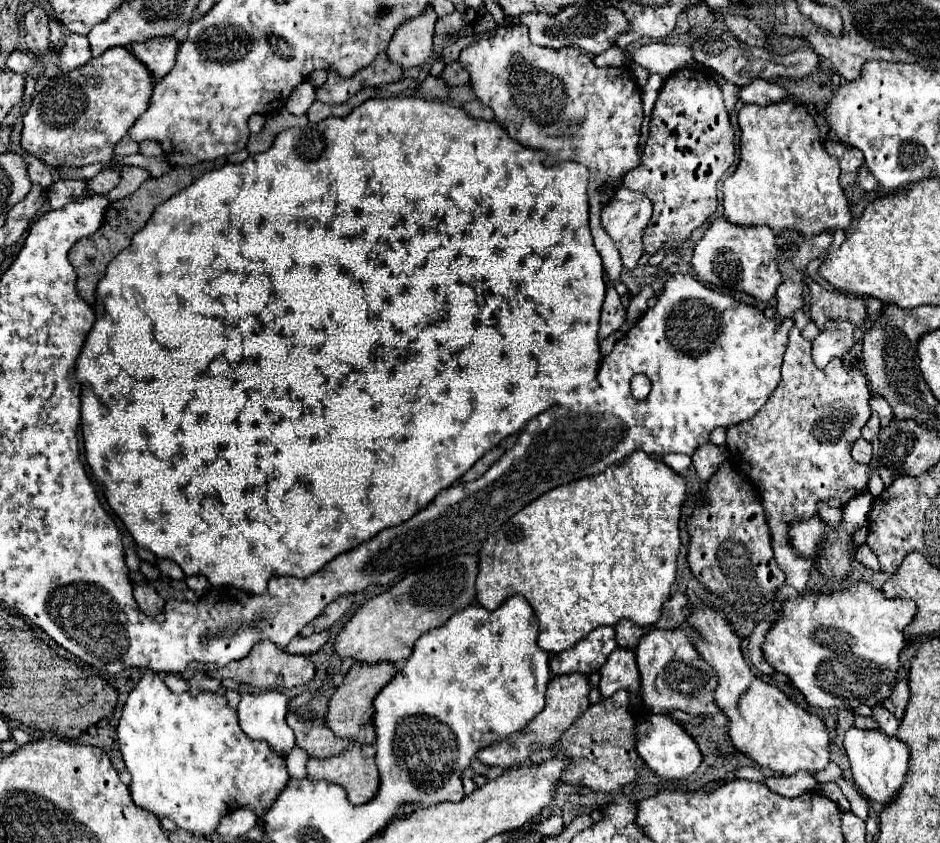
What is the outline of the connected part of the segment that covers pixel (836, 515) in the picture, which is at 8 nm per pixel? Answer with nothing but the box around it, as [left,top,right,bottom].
[819,504,841,526]

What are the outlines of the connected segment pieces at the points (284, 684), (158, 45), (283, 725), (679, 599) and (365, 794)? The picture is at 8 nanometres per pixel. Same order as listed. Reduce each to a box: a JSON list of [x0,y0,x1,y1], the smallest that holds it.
[[233,642,315,690],[131,36,179,78],[237,692,295,754],[651,590,687,630],[307,744,379,806]]

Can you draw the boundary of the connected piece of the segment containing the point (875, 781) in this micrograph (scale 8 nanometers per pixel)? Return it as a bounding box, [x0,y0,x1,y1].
[843,728,909,804]

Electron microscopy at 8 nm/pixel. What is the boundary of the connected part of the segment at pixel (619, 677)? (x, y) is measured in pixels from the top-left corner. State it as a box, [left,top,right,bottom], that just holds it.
[599,648,641,698]

